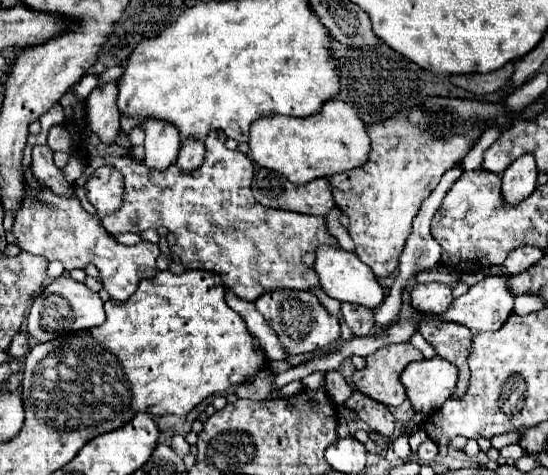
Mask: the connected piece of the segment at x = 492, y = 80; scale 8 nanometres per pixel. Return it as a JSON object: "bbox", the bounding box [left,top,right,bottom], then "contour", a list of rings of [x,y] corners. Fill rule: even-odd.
{"bbox":[451,63,513,95],"contour":[[[507,63],[505,67],[485,73],[485,75],[453,75],[451,83],[473,93],[473,95],[485,95],[485,93],[495,93],[501,89],[513,75],[513,63]]]}

